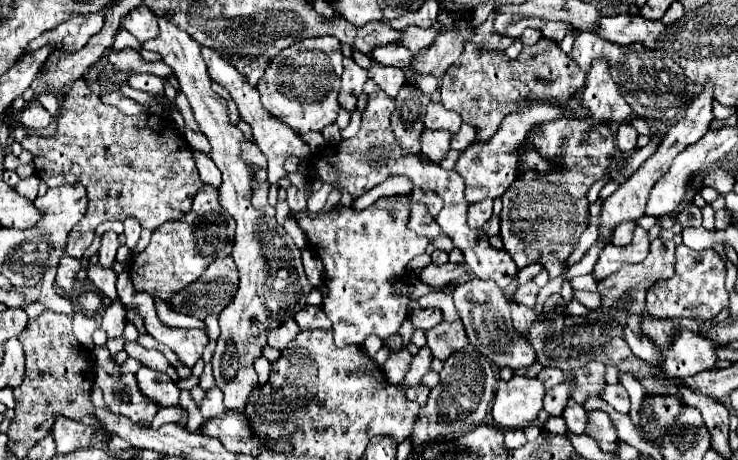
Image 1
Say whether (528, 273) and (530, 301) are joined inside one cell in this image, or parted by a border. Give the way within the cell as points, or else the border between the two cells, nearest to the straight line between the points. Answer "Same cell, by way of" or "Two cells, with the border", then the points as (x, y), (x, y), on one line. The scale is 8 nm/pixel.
Two cells, with the border (517, 287), (521, 287), (522, 285), (528, 283), (528, 281), (534, 280)

